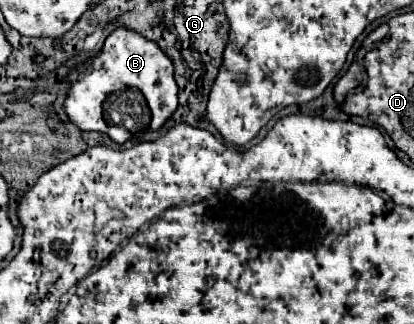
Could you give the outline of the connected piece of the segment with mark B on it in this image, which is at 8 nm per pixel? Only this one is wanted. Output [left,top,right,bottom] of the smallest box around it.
[64,27,178,143]

